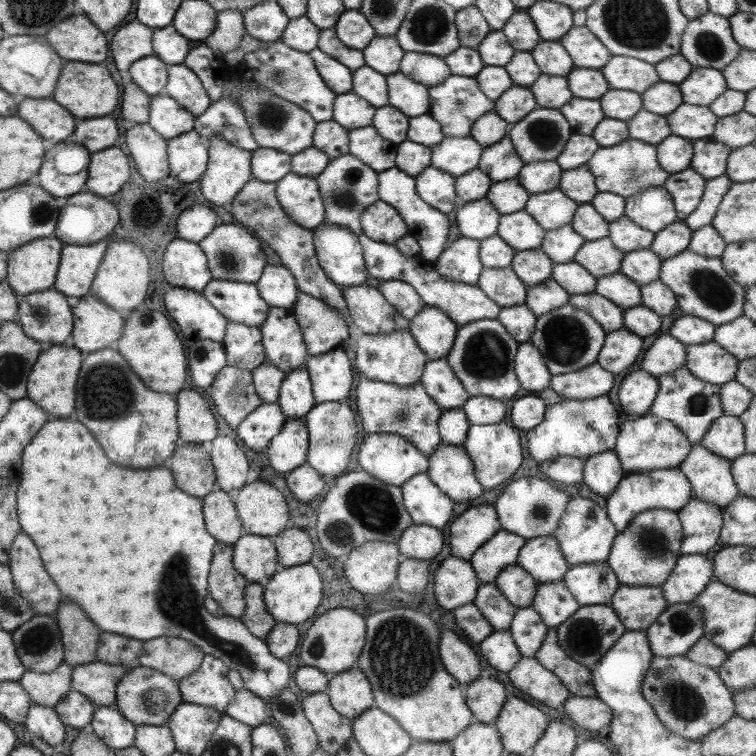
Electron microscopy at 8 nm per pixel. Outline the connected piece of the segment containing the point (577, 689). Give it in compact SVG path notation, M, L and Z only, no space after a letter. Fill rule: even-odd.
M548 627L545 639L539 650L535 652L534 658L543 665L543 668L552 672L571 695L585 698L596 696L593 690L591 669L577 664L575 660L567 656L566 652L563 652L563 648L559 648L556 627Z

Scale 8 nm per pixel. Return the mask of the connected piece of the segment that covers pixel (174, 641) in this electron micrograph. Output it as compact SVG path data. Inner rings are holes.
M159 636L142 641L138 660L141 666L170 676L176 682L199 668L203 652L181 638Z

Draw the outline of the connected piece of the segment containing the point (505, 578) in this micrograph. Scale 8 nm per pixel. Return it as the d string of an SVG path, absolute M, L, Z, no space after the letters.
M507 565L493 584L515 608L530 607L538 584L521 567Z

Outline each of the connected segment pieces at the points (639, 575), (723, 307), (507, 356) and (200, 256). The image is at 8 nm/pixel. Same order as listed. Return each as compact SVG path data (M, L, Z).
M651 509L633 516L623 532L613 539L606 564L621 585L660 586L671 574L675 561L679 558L682 540L682 526L676 511Z
M685 249L661 261L658 280L675 296L676 306L685 315L696 316L715 326L742 315L744 288L737 285L722 268L720 258L699 256Z
M475 320L459 327L453 345L444 358L469 397L486 396L506 402L520 387L514 373L518 343L511 339L497 320Z
M173 240L165 248L163 276L171 286L202 292L211 279L206 258L197 243Z

